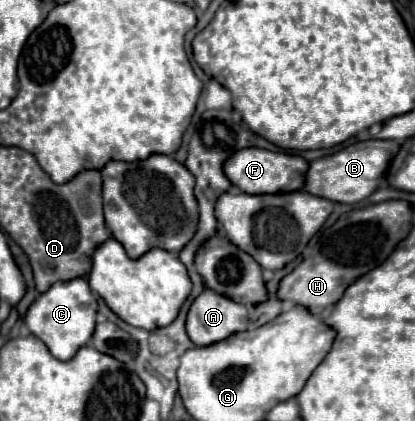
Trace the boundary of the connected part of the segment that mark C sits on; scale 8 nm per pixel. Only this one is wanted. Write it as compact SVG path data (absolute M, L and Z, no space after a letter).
M78 277L72 281L54 283L46 293L42 293L30 305L24 323L38 339L46 343L46 347L56 359L68 361L72 359L72 355L76 355L80 347L84 347L90 341L92 331L96 327L96 311L98 311L98 303L88 287L88 281L84 277Z

